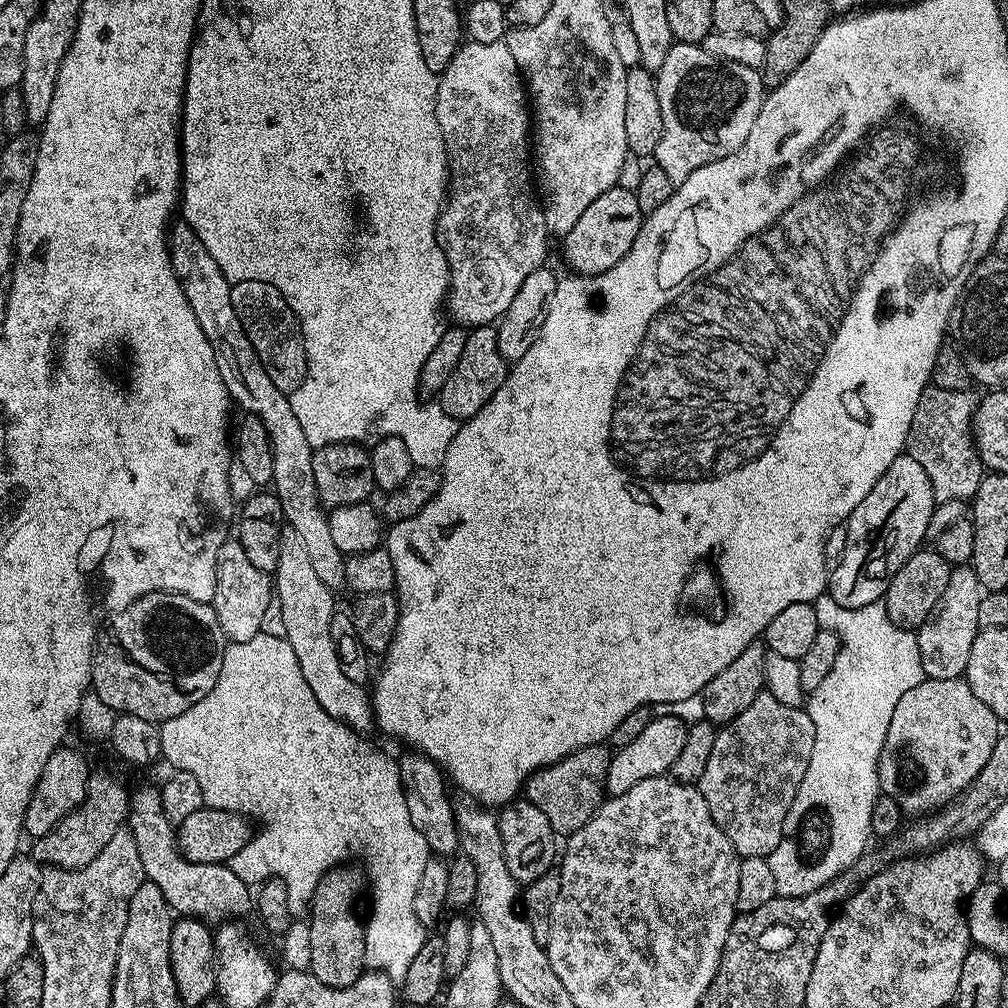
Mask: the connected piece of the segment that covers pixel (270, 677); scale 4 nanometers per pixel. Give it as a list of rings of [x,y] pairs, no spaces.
[[[262,630],[254,638],[250,638],[250,642],[238,642],[237,644],[229,643],[224,650],[224,657],[222,658],[222,670],[218,674],[218,682],[214,682],[214,690],[210,690],[210,694],[206,694],[206,698],[202,698],[202,702],[194,702],[194,706],[190,706],[190,710],[186,710],[182,714],[178,714],[174,718],[163,721],[159,725],[160,730],[160,755],[166,761],[169,760],[173,765],[171,766],[178,772],[192,772],[194,778],[198,778],[198,786],[202,786],[202,798],[205,805],[210,808],[217,808],[222,811],[236,812],[238,815],[245,818],[251,818],[253,821],[261,820],[264,825],[261,828],[255,829],[254,835],[249,840],[246,846],[242,846],[242,850],[238,850],[238,854],[234,854],[234,858],[230,861],[230,867],[234,870],[234,874],[238,874],[238,878],[242,878],[242,882],[246,882],[249,886],[259,886],[265,880],[270,879],[272,876],[282,878],[282,882],[286,882],[288,887],[288,905],[292,911],[293,917],[300,918],[309,911],[312,895],[316,893],[316,887],[320,884],[320,879],[327,874],[331,868],[343,865],[345,863],[344,856],[361,856],[364,859],[362,863],[363,871],[366,873],[366,884],[370,889],[370,896],[372,892],[372,913],[366,916],[366,923],[364,926],[364,933],[366,934],[366,962],[364,963],[365,969],[373,972],[382,972],[384,975],[389,976],[393,982],[399,982],[406,978],[406,970],[410,970],[410,962],[414,962],[414,957],[418,955],[418,950],[422,950],[424,941],[426,939],[426,929],[418,922],[418,918],[414,914],[414,890],[418,890],[418,881],[422,879],[422,870],[426,870],[426,862],[430,858],[430,849],[426,838],[422,838],[422,834],[418,834],[418,830],[414,830],[414,822],[410,822],[410,813],[406,810],[406,798],[402,794],[402,778],[400,777],[400,765],[395,759],[392,760],[384,752],[379,752],[376,748],[370,748],[366,741],[367,739],[361,738],[352,729],[347,728],[340,720],[334,719],[330,714],[326,714],[326,710],[322,710],[322,706],[318,706],[318,698],[314,698],[313,692],[310,691],[310,686],[306,684],[306,678],[302,676],[302,669],[298,666],[298,657],[295,656],[293,648],[290,647],[290,642],[285,640],[283,635],[276,634],[271,636],[268,630]]]

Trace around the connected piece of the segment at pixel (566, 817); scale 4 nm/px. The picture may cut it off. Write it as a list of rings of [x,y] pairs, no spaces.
[[[591,744],[535,772],[524,785],[523,795],[531,804],[538,806],[542,814],[546,814],[557,837],[567,838],[582,830],[582,826],[586,826],[586,822],[590,822],[592,815],[600,809],[606,799],[609,759],[607,747]]]

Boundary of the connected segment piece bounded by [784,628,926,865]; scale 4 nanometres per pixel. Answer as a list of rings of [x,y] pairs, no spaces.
[[[902,628],[902,638],[904,638],[904,650],[890,650],[888,656],[884,654],[882,660],[878,656],[878,662],[874,662],[876,656],[860,656],[858,658],[858,660],[868,658],[868,666],[866,666],[866,660],[864,662],[858,662],[858,664],[854,662],[854,648],[852,648],[852,654],[848,654],[848,658],[838,656],[838,662],[834,662],[830,674],[826,674],[826,678],[822,678],[822,682],[818,682],[818,690],[814,690],[806,700],[806,710],[810,714],[810,722],[814,722],[814,750],[810,754],[810,766],[806,766],[806,778],[802,778],[802,786],[798,786],[798,794],[788,811],[788,817],[784,823],[784,830],[788,834],[796,834],[792,832],[799,830],[800,823],[804,820],[804,815],[811,808],[821,808],[828,815],[828,841],[826,841],[826,847],[832,852],[832,860],[840,860],[840,852],[848,852],[848,865],[855,864],[861,856],[865,855],[867,848],[864,847],[867,846],[868,840],[870,841],[870,837],[872,836],[871,811],[874,810],[874,804],[877,798],[882,795],[880,779],[878,778],[878,758],[880,757],[882,746],[886,742],[886,730],[890,730],[890,718],[894,718],[894,706],[898,706],[898,698],[902,698],[902,694],[906,694],[906,690],[914,690],[914,686],[918,686],[926,678],[922,670],[922,660],[918,654],[916,632]]]

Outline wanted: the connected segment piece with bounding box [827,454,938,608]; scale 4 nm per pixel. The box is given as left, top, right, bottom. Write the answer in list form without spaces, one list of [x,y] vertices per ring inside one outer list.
[[[901,454],[890,462],[890,470],[874,482],[874,490],[858,502],[847,518],[844,553],[828,577],[827,591],[838,606],[861,608],[883,601],[894,574],[914,553],[921,551],[920,543],[925,543],[931,512],[937,503],[926,470],[912,456]]]

